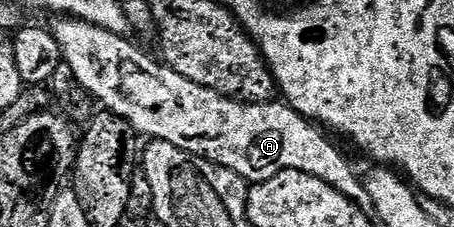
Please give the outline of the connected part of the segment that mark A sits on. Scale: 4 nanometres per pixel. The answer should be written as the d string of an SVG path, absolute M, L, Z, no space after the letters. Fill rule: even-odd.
M59 16L54 21L55 26L50 27L50 32L61 48L63 62L71 65L70 77L74 78L78 86L87 91L96 103L100 102L104 111L126 120L136 135L148 134L148 139L168 141L193 156L209 160L217 168L232 170L240 179L248 178L248 183L251 184L268 182L273 176L286 170L305 172L309 176L317 176L317 180L325 180L325 184L344 194L360 210L373 211L373 200L369 200L364 179L355 175L350 160L326 138L328 135L312 119L304 118L286 102L239 102L236 98L227 98L181 76L158 57L150 58L145 51L138 50L143 48L136 45L130 37L114 34L105 28L97 28L93 24L82 22L80 18Z

